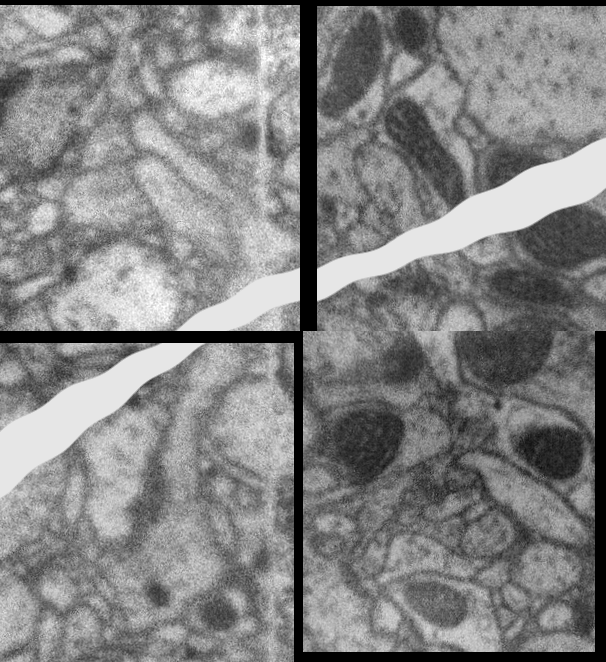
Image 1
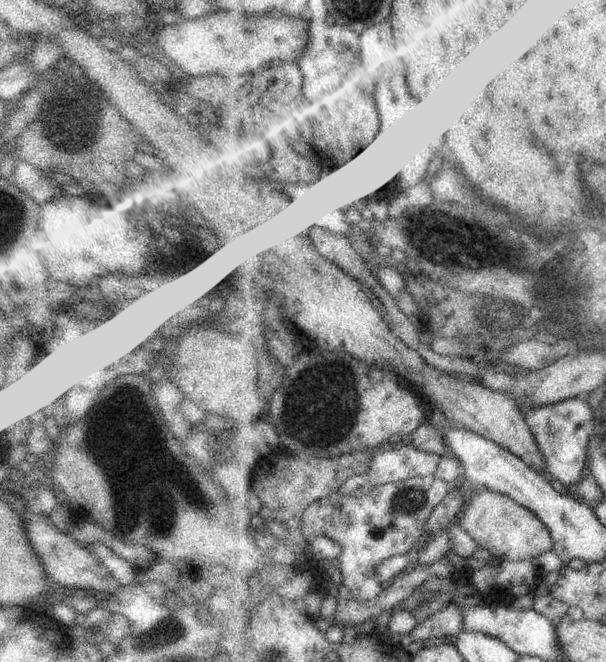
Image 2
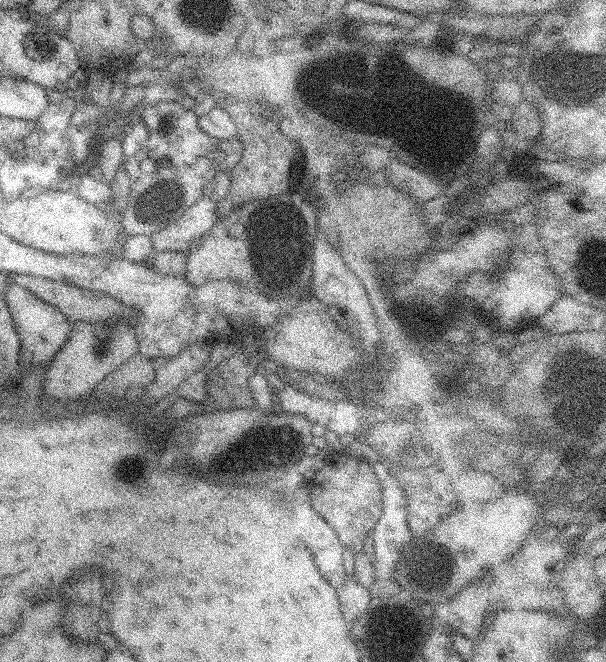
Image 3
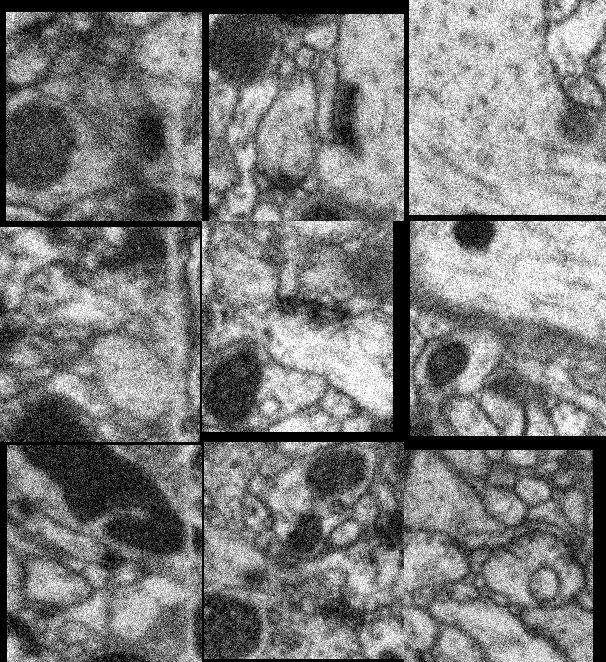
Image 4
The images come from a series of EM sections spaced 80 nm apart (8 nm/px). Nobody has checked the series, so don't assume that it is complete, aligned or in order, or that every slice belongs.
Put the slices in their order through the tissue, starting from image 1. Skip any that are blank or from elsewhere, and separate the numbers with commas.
1, 2, 3, 4

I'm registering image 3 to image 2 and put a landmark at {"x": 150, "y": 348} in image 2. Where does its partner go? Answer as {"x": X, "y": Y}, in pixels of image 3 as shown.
{"x": 449, "y": 223}

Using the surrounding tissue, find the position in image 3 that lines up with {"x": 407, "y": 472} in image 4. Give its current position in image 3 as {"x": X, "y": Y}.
{"x": 88, "y": 241}

